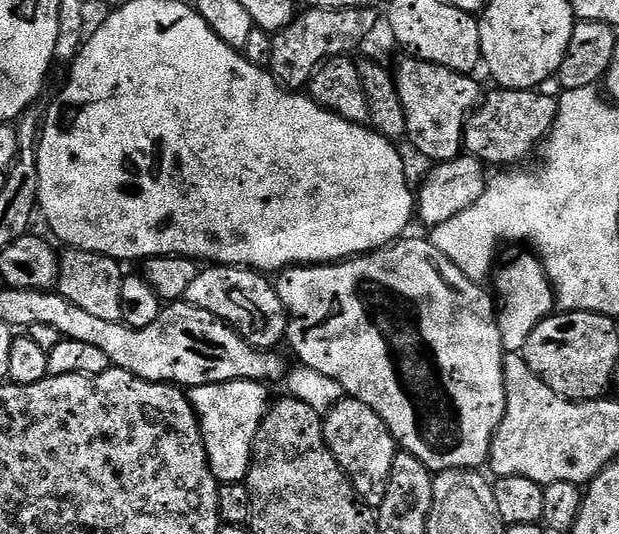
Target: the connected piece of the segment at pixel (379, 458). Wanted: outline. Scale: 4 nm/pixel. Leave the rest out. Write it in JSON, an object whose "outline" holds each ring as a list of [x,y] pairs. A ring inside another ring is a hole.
{"outline":[[[345,397],[324,415],[322,428],[332,457],[336,457],[336,461],[354,484],[358,498],[371,509],[381,507],[396,454],[394,438],[384,421],[380,421],[377,413],[368,409],[364,401]]]}

